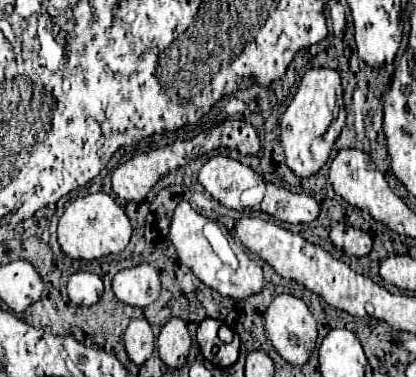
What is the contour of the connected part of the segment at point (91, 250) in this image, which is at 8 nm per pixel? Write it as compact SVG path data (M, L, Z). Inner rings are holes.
M105 192L87 194L71 202L63 216L59 218L59 246L61 250L75 260L95 260L107 254L119 254L129 244L133 226L125 210Z

